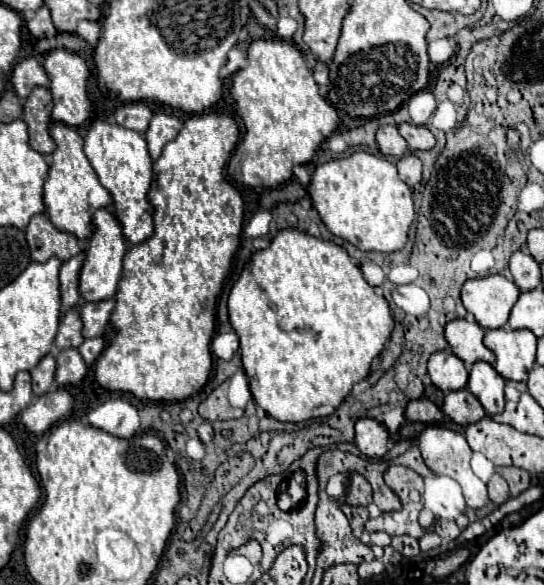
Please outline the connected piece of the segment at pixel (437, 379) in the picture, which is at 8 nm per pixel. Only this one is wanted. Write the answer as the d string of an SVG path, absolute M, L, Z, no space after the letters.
M448 349L438 351L430 357L428 375L430 375L432 383L444 393L464 389L466 381L468 381L466 365Z

